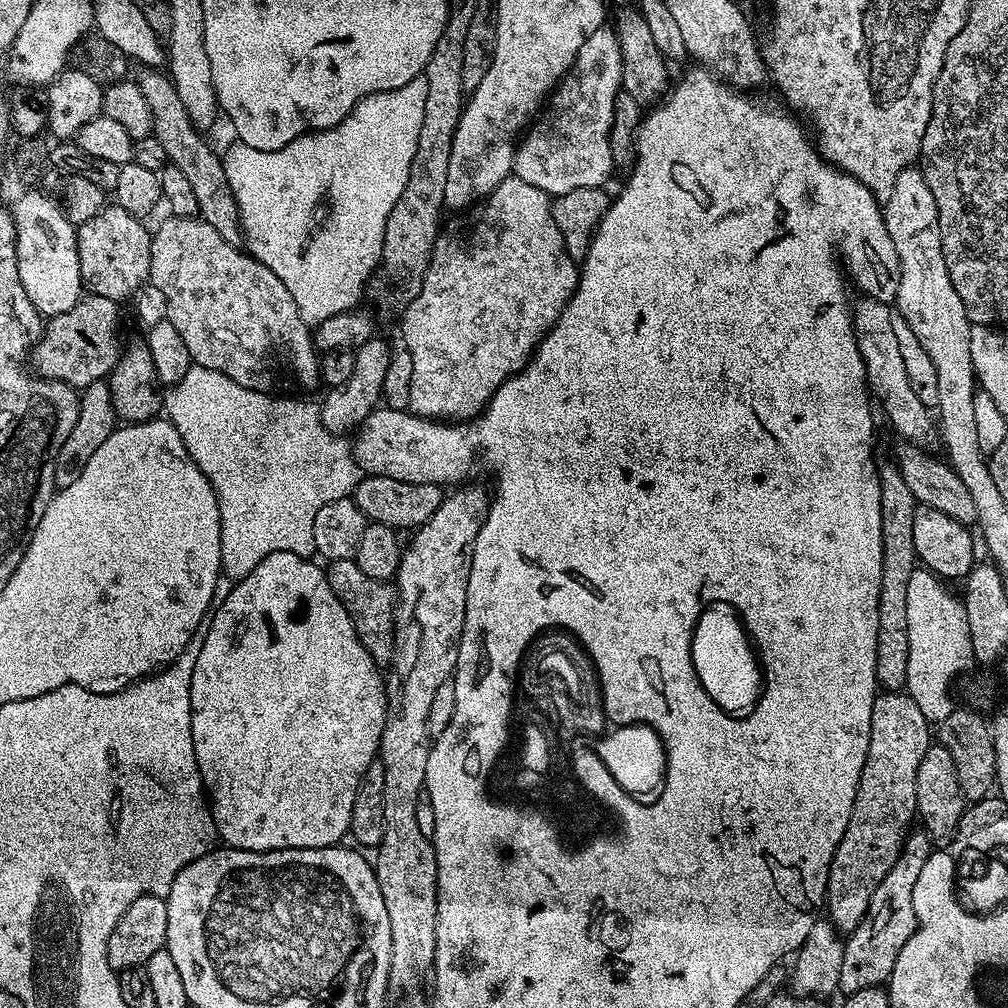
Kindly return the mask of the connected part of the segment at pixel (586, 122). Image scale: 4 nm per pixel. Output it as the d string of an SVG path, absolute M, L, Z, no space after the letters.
M608 26L594 30L582 42L572 69L561 78L547 101L548 116L541 115L517 143L514 175L552 198L570 194L570 190L604 188L608 175L614 172L610 130L621 78L622 54L615 31Z

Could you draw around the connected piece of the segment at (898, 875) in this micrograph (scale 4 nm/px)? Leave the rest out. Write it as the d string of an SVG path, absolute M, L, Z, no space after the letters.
M923 830L909 831L904 837L902 850L894 866L890 866L886 878L878 882L878 890L874 890L862 922L854 931L847 933L844 940L842 974L838 974L841 993L887 985L888 979L892 977L894 962L898 962L898 954L902 954L902 946L906 946L906 942L910 942L916 932L914 886L918 882L922 866L926 866L926 858L930 858L933 850L932 840Z

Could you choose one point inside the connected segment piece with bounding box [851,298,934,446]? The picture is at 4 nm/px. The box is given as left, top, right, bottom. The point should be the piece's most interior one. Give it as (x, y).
(887, 379)

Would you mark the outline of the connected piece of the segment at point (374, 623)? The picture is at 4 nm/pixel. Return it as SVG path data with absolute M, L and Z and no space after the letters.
M355 559L331 561L327 565L326 575L338 602L342 602L346 614L350 614L350 618L354 622L354 630L362 644L366 646L366 650L374 657L377 664L391 665L392 656L396 652L396 602L398 597L395 587L388 580L379 580L370 574L365 574L362 566L358 566Z

